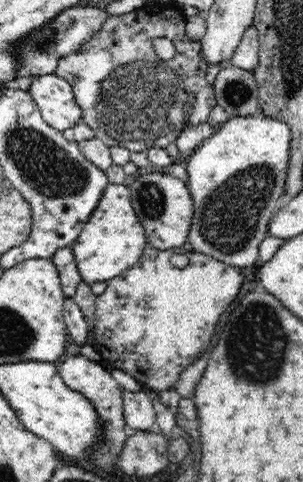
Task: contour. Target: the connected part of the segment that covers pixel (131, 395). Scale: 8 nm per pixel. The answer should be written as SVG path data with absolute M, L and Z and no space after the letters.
M122 388L123 419L125 424L138 431L155 429L155 408L149 396L140 391L130 391Z

